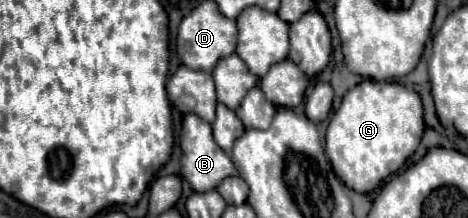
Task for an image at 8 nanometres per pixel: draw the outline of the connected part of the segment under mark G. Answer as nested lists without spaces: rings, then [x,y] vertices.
[[[363,80],[361,84],[353,86],[339,106],[339,110],[333,114],[331,124],[327,128],[325,136],[325,154],[331,160],[331,166],[335,174],[345,182],[347,188],[369,194],[373,192],[387,176],[397,172],[409,156],[417,150],[421,136],[423,136],[425,124],[423,124],[423,104],[415,90],[397,84],[397,82],[377,82],[377,80]]]

